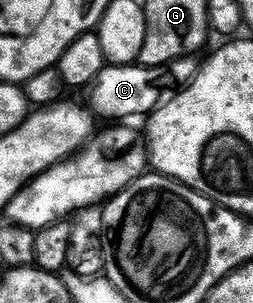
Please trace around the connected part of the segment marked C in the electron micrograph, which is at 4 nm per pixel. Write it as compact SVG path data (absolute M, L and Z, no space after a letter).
M195 56L179 57L168 65L159 65L153 69L139 63L134 65L108 65L98 75L91 90L96 100L95 112L104 117L140 117L151 114L153 109L160 108L166 95L188 85L198 72L198 61Z

